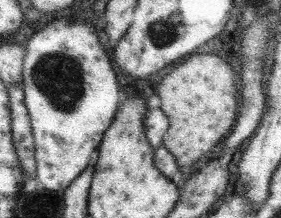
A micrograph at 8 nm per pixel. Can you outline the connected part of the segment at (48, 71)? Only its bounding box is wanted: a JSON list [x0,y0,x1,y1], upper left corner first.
[22,18,119,190]

